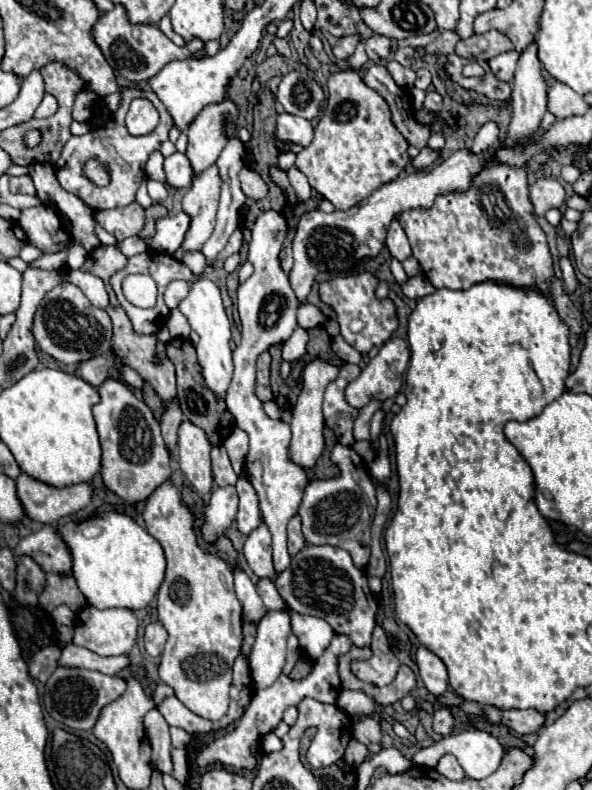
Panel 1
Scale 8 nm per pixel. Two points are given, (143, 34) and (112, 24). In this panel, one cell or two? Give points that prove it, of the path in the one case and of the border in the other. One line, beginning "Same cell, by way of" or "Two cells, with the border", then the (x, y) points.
Same cell, by way of (143, 48), (133, 42)

